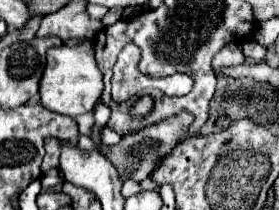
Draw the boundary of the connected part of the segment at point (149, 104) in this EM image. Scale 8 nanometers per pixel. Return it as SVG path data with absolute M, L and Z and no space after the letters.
M140 96L134 104L132 104L132 110L130 110L130 116L134 116L134 118L144 118L144 116L148 116L150 112L152 112L152 108L154 108L154 98L152 96Z

